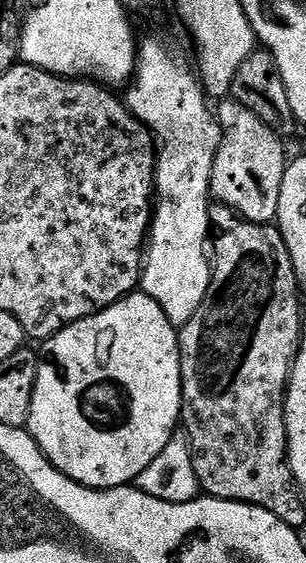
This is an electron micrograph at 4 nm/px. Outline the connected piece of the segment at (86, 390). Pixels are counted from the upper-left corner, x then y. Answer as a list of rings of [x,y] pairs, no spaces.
[[[132,292],[119,302],[105,308],[100,314],[77,320],[73,324],[63,326],[42,343],[39,367],[37,368],[37,384],[33,388],[33,404],[29,408],[29,420],[26,431],[31,439],[41,448],[41,452],[49,462],[69,480],[94,490],[112,490],[118,486],[130,486],[161,456],[165,444],[169,444],[172,434],[176,433],[177,423],[183,413],[183,377],[181,376],[181,356],[179,355],[179,330],[165,316],[161,304],[153,300],[148,294]]]

